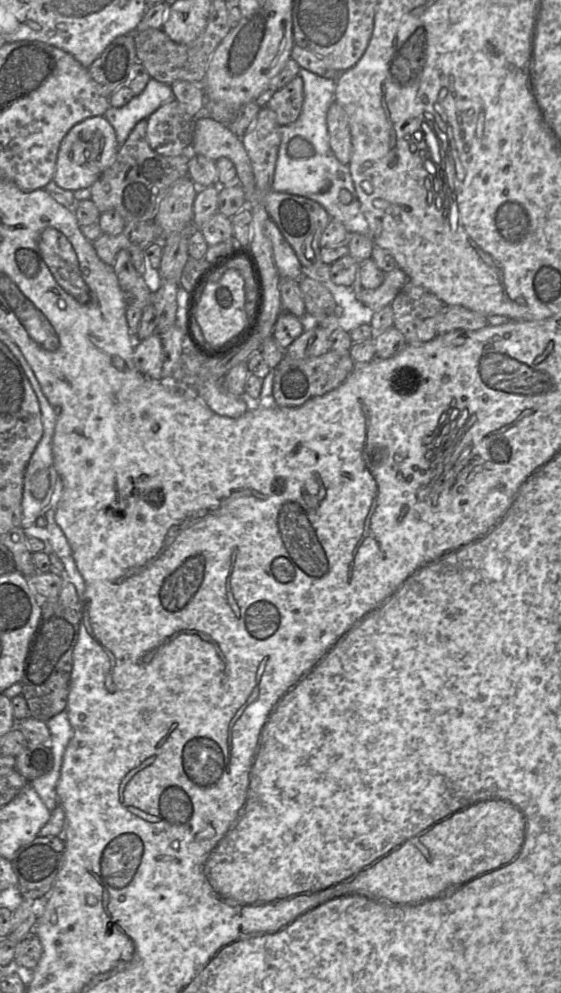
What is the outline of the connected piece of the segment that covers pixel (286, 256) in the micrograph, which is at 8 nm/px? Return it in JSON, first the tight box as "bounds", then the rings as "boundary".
{"bounds":[265,219,303,280],"boundary":[[[272,219],[266,220],[265,229],[271,241],[273,259],[281,278],[300,280],[303,277],[301,263],[291,245]]]}

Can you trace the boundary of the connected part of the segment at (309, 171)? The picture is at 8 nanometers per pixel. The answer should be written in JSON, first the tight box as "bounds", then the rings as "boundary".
{"bounds":[271,68,369,235],"boundary":[[[303,68],[299,69],[298,76],[303,80],[303,106],[295,122],[280,127],[281,142],[271,190],[311,199],[319,203],[331,218],[340,221],[346,227],[349,234],[360,233],[369,235],[369,225],[362,212],[349,166],[341,163],[330,147],[327,113],[329,107],[335,101],[336,81],[321,77]]]}

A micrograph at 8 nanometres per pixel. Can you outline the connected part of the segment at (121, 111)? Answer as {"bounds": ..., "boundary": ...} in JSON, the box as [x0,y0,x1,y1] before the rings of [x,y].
{"bounds":[103,78,175,146],"boundary":[[[150,78],[141,94],[123,107],[109,107],[103,117],[113,127],[121,146],[139,121],[146,120],[159,107],[172,101],[175,101],[175,95],[171,86]]]}

